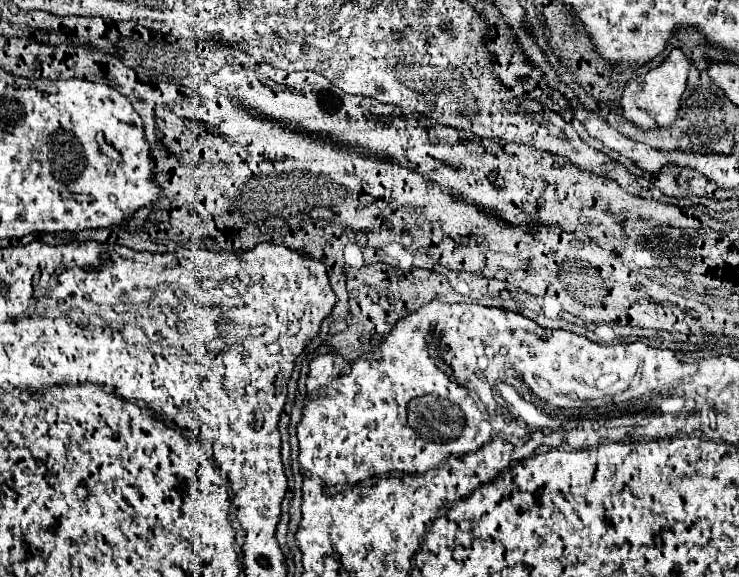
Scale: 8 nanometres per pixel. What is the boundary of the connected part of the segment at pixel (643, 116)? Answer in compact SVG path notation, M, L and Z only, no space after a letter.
M672 48L668 58L660 66L656 66L654 70L644 74L642 78L628 80L624 86L622 102L620 102L622 110L624 110L624 118L634 122L640 128L670 126L676 120L676 112L680 108L680 96L686 86L688 68L690 68L688 56L680 48Z

